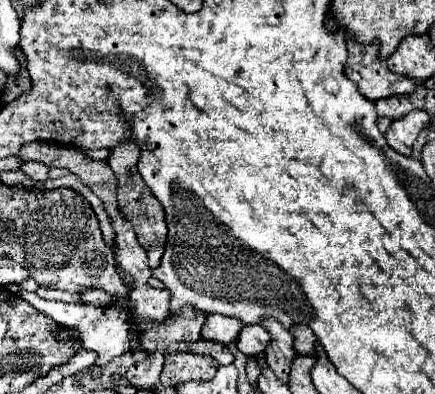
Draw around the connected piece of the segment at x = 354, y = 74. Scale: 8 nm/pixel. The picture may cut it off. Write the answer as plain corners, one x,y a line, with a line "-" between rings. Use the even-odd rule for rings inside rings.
354,39
348,45
348,61
344,75
358,85
358,91
368,101
378,101
394,95
410,95
416,89
416,81
404,75
392,73
378,57
378,45
360,45

